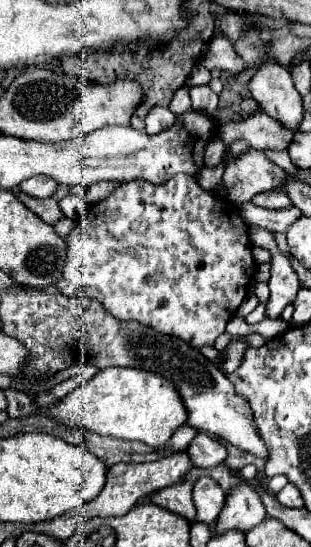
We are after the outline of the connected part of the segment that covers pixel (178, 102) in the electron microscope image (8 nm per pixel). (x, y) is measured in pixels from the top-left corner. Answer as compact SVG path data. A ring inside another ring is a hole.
M183 86L181 90L177 90L177 92L175 92L175 96L173 96L171 104L169 104L169 108L171 108L175 114L191 110L191 100L189 100L189 94L187 94L187 92L189 92L189 88L187 88L187 86Z

